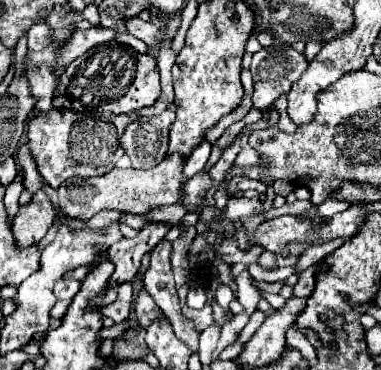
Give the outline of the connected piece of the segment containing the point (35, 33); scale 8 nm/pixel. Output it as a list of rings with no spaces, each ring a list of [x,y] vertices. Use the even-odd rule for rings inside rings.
[[[44,22],[33,25],[28,31],[28,50],[41,51],[49,46],[49,25]]]

